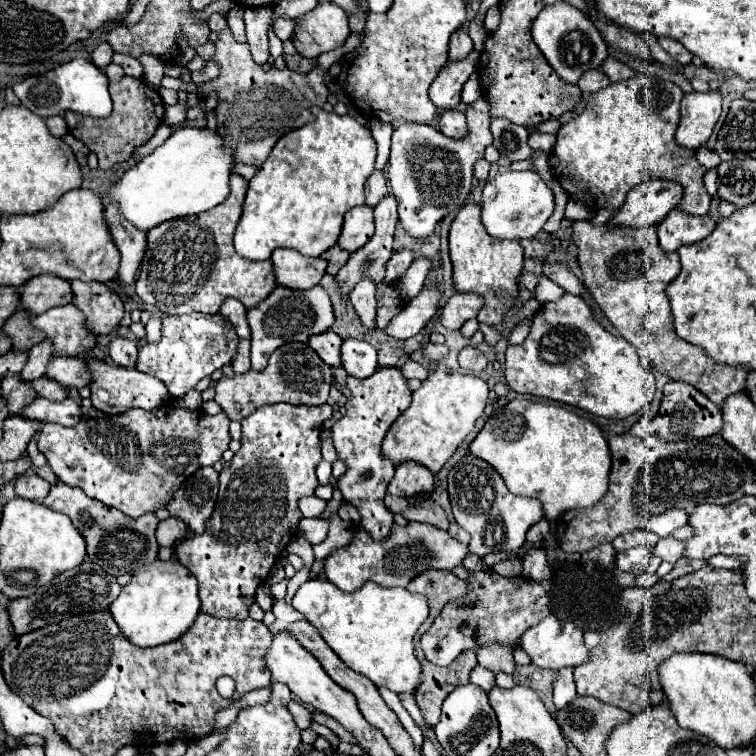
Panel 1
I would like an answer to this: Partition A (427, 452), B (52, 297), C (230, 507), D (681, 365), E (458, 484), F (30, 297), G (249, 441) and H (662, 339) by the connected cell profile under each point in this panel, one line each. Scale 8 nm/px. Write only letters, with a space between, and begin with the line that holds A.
A
B F
C G
D H
E

